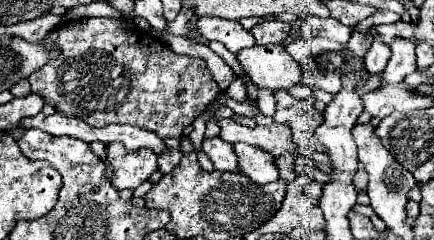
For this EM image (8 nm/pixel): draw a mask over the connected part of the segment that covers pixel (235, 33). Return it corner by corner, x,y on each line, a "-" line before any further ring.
196,17
196,33
202,35
208,41
218,41
222,45
226,45
226,49
230,53
238,53
244,47
252,47
256,41
254,37
242,29
242,25
238,21
228,21
228,19
220,19
220,17

